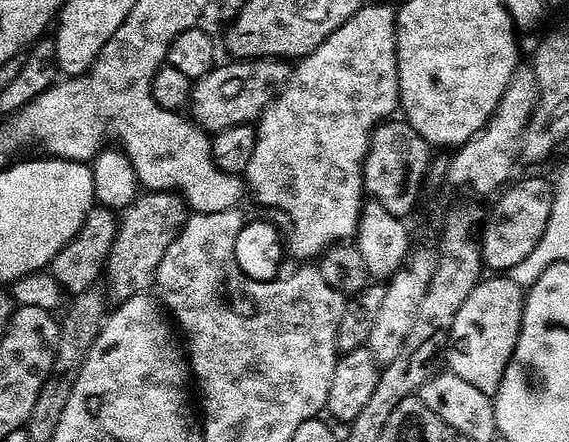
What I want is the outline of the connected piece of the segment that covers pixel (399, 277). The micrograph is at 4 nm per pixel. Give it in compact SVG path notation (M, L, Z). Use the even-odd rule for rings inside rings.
M415 245L406 257L405 264L385 283L384 300L368 343L368 348L374 353L378 363L385 364L396 360L400 348L404 348L408 331L412 329L412 324L416 324L416 311L420 309L420 300L424 292L428 292L428 284L432 280L434 256L435 251L431 247L429 250L426 246Z

